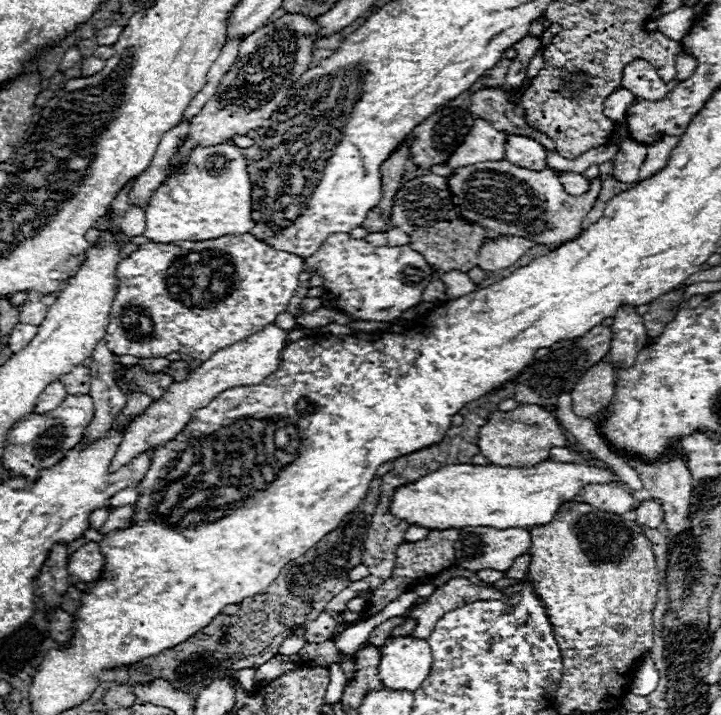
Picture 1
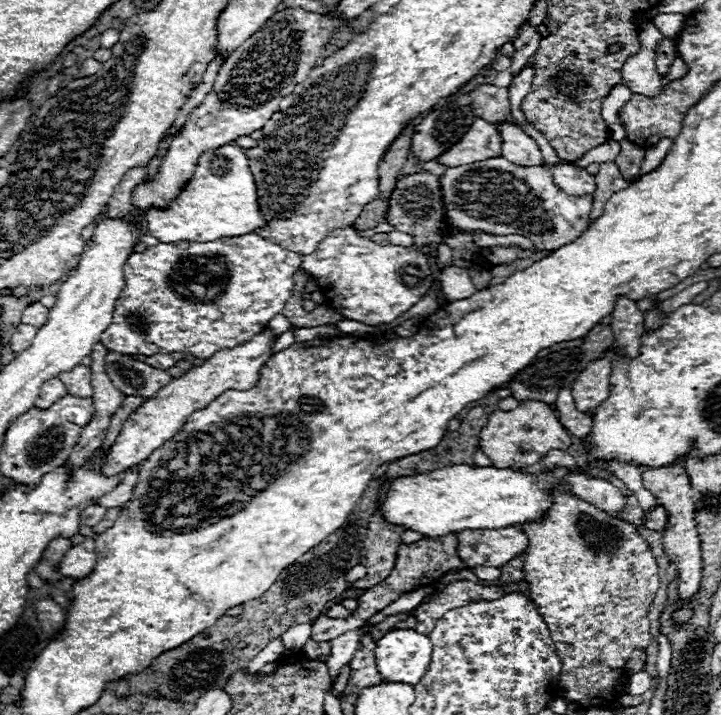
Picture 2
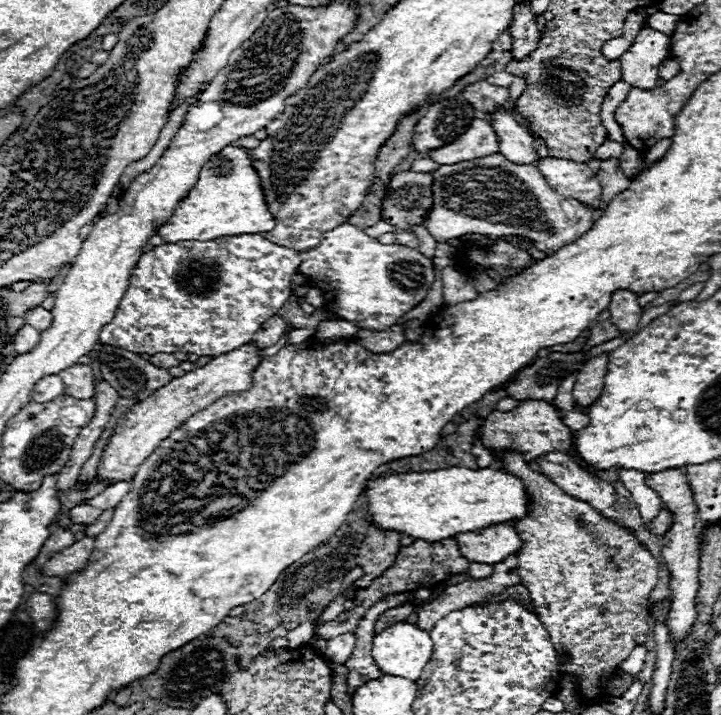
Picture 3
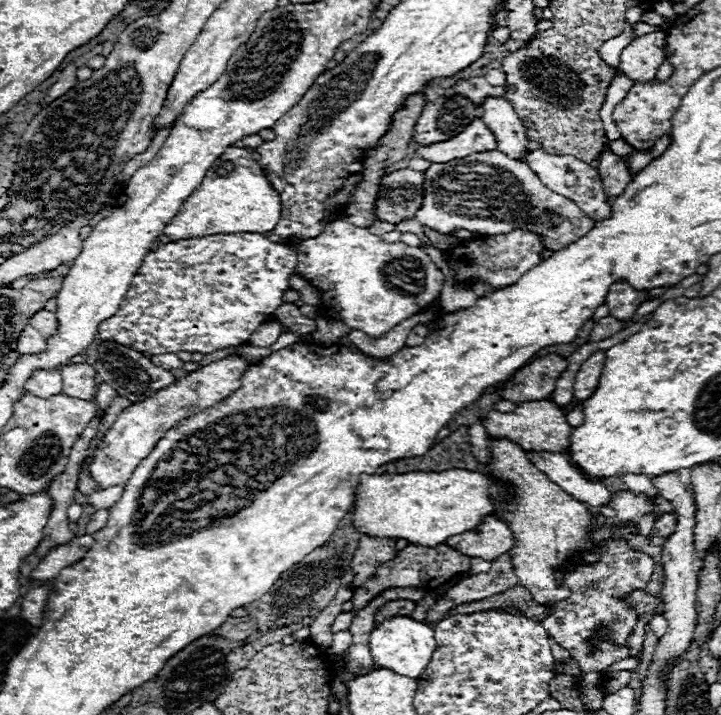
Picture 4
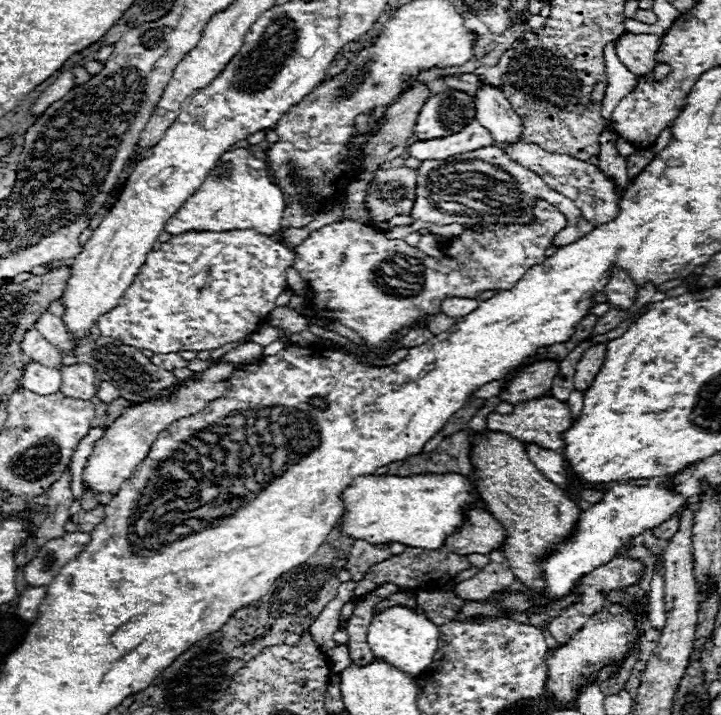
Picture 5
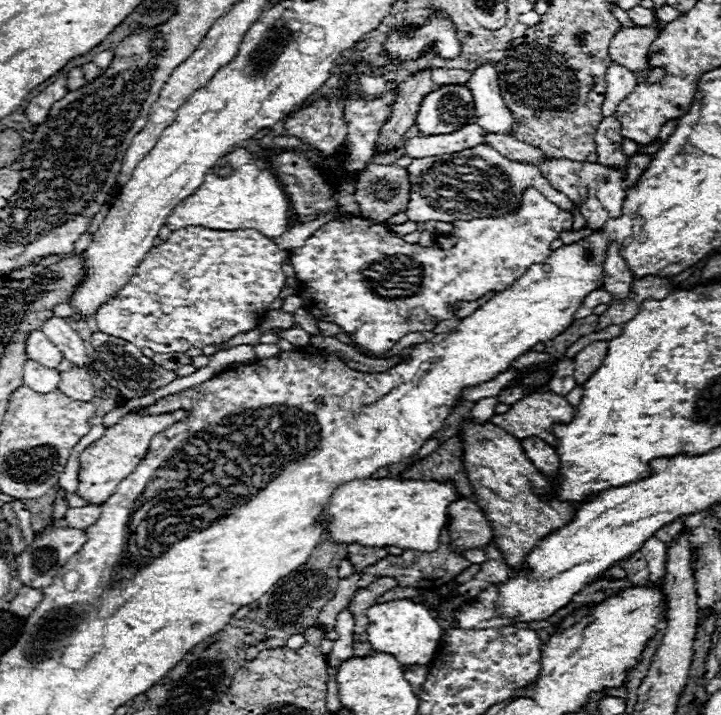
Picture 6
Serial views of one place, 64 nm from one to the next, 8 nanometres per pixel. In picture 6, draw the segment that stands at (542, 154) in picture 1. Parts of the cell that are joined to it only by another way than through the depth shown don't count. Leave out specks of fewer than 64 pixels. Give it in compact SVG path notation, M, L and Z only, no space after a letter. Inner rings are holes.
M482 64L480 68L476 68L472 72L470 90L472 90L472 96L474 96L476 122L486 132L510 134L516 120L514 120L512 112L506 110L506 104L502 100L494 64Z

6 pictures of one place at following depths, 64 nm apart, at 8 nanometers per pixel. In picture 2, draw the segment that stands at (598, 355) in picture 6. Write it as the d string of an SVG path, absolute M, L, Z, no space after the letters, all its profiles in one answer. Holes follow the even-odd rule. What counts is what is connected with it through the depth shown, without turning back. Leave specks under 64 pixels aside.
M610 358L594 360L584 372L580 372L578 380L572 384L572 396L578 412L588 414L610 396L610 374Z

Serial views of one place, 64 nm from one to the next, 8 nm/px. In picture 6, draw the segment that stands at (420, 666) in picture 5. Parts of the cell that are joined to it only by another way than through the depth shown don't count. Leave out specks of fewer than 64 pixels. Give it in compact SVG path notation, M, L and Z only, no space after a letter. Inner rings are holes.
M394 600L384 604L374 604L368 610L368 640L376 652L386 652L396 656L398 664L402 668L410 666L422 666L428 664L440 646L442 628L436 622L436 618L430 614L430 610L422 604L414 604L410 600Z

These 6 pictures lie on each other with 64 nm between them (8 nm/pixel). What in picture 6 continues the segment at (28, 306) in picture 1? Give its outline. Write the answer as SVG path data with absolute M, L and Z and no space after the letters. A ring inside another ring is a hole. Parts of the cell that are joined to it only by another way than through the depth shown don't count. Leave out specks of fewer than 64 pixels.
M54 316L52 320L46 320L40 330L46 332L46 338L50 342L54 342L62 350L64 358L74 362L74 366L88 366L90 368L90 364L86 362L84 342L78 338L78 334L70 328L68 322Z

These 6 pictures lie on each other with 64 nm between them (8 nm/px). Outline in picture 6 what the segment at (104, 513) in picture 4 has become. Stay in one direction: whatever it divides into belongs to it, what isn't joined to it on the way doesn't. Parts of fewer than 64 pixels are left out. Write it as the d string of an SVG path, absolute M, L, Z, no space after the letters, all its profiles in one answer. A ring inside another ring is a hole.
M88 504L88 506L82 506L82 508L68 508L66 512L66 522L72 526L72 528L86 528L90 524L94 524L100 516L100 506L96 504Z

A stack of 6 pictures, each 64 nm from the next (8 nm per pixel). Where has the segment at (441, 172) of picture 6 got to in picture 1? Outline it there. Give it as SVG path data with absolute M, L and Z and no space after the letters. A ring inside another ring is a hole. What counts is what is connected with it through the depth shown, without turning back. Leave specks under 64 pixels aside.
M506 160L500 162L480 162L474 166L458 168L452 178L448 178L450 190L454 196L454 204L460 214L480 226L496 232L496 234L512 234L526 236L536 240L538 244L556 244L574 240L580 234L580 224L586 214L592 210L598 192L600 178L594 178L590 190L582 196L570 196L564 192L562 184L556 180L556 174L546 168L542 172L526 170L514 166ZM540 198L540 202L538 202ZM540 204L540 214L538 214Z

